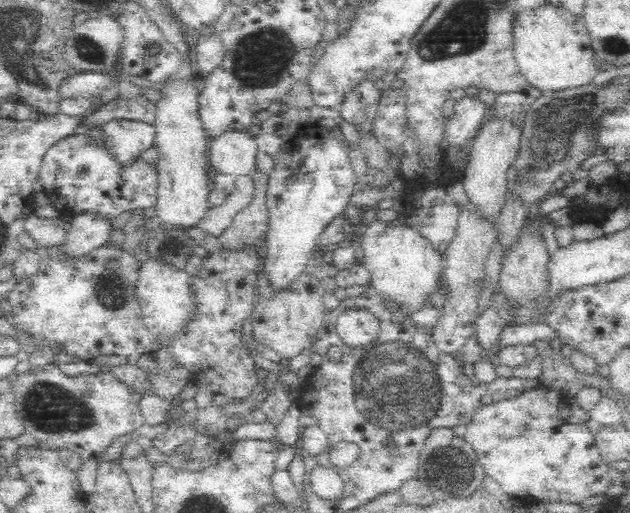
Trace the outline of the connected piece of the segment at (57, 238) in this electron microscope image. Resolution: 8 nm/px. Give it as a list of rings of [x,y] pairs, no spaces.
[[[34,214],[25,218],[23,230],[35,240],[38,247],[60,247],[67,235],[60,220],[45,219]]]

